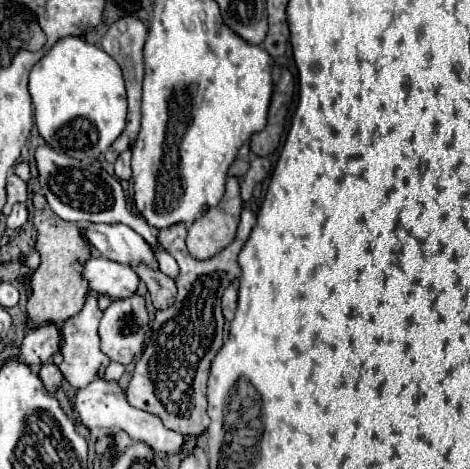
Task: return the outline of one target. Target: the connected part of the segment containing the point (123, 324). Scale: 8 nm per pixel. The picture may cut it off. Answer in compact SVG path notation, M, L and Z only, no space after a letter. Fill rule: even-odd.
M139 294L115 300L103 312L99 324L101 350L111 360L129 364L133 358L141 356L147 328L149 316L145 310L145 300Z

